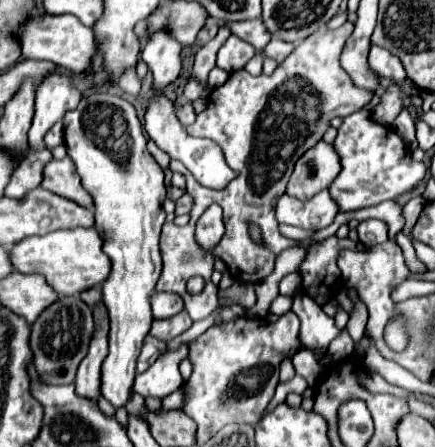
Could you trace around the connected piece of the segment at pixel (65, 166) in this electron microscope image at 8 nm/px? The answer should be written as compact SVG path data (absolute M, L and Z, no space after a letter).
M65 156L63 160L49 160L45 164L41 188L63 198L75 200L77 204L83 204L83 208L93 208L93 200L83 188L79 174L75 172L75 164L71 164L69 156Z

